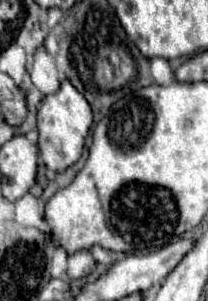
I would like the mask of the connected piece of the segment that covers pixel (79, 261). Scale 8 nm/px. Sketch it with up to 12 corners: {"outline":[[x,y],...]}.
{"outline":[[88,250],[68,258],[68,276],[82,278],[94,270],[96,262]]}

